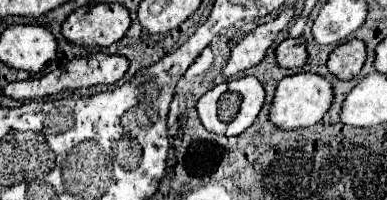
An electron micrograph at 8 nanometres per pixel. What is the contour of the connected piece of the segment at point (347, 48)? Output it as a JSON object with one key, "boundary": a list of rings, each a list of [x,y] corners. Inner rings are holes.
{"boundary":[[[349,40],[341,46],[337,46],[327,60],[327,68],[333,76],[341,78],[341,80],[351,80],[355,78],[363,64],[365,64],[367,52],[365,52],[365,42],[361,40]]]}

